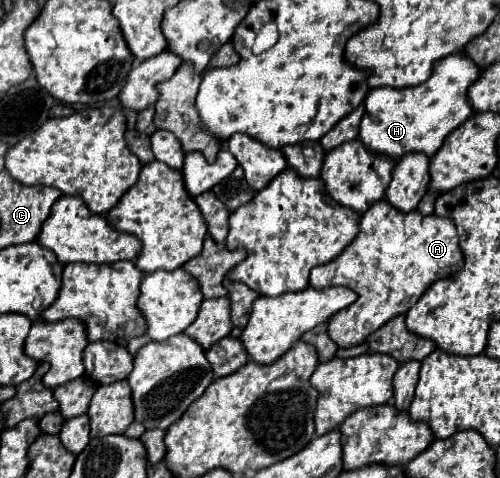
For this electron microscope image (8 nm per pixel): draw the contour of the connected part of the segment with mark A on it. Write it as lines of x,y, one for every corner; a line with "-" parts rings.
380,200
372,208
368,208
366,214
362,214
360,232
348,244
348,248
344,248
344,252
338,258
334,258
332,262
316,266
312,270
310,286
318,288
318,290
328,288
328,286
348,286
358,294
358,300
354,304
340,310
328,322
330,338
340,348
350,348
350,346
362,344
372,332
376,332
380,326
384,326
390,318
408,312
420,300
420,296
428,290
428,286
434,284
442,276
442,272
450,270
450,274
454,274
462,268
462,264
464,264
464,254
458,246
458,232
450,218
436,216
436,214
422,216
418,210
400,212
388,200

